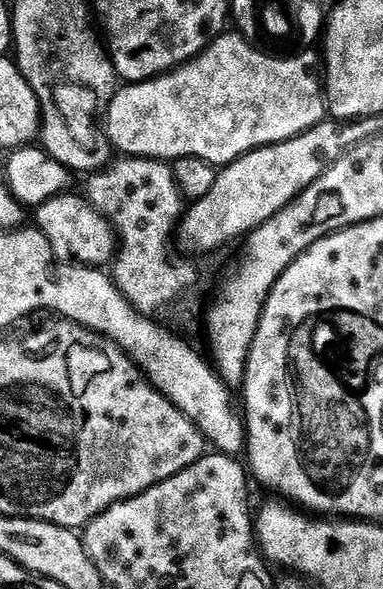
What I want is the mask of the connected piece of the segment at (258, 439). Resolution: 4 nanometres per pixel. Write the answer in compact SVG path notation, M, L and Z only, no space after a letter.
M284 324L282 328L274 328L274 334L264 334L259 329L256 333L254 349L248 354L248 364L244 369L244 380L242 391L244 390L244 406L242 402L242 412L246 417L246 462L250 467L250 474L256 478L268 490L273 490L273 495L287 500L290 496L288 490L288 476L290 482L300 482L304 478L300 460L298 460L298 450L294 444L294 404L290 400L290 390L288 390L288 380L286 380L286 342L288 342L288 326Z

